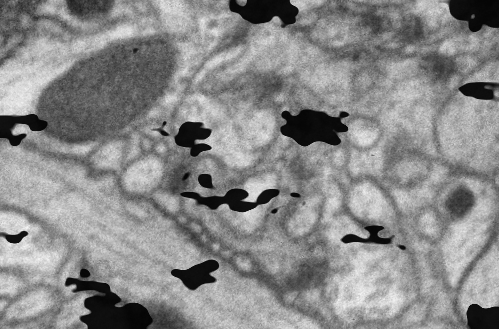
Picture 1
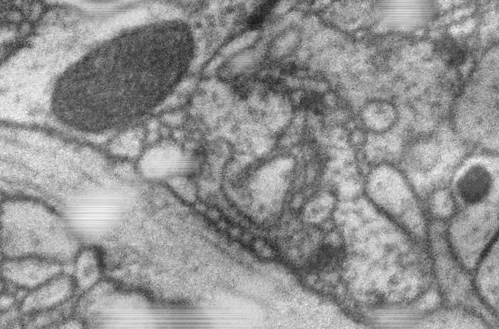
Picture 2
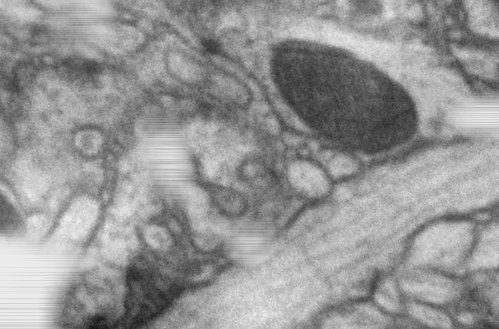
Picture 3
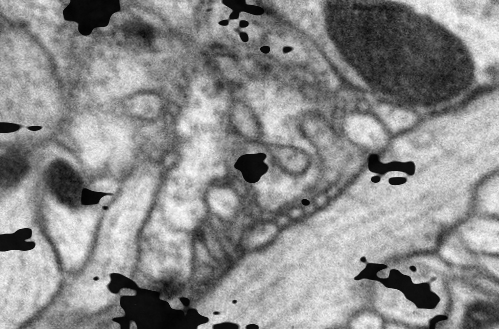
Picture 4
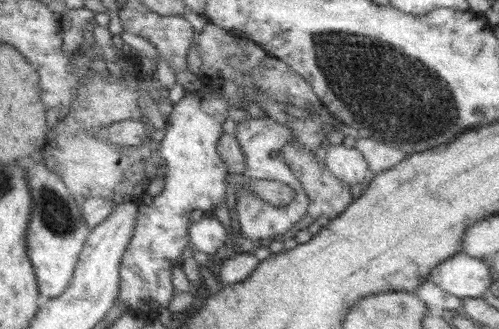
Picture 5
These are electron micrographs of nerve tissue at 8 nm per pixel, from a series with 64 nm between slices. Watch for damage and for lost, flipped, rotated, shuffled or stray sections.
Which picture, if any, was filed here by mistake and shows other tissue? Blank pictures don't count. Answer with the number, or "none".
none

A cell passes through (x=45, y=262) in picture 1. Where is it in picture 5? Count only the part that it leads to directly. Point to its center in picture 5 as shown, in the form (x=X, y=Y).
(x=483, y=239)

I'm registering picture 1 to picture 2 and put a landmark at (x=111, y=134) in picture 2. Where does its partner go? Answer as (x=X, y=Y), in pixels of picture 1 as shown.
(x=95, y=146)

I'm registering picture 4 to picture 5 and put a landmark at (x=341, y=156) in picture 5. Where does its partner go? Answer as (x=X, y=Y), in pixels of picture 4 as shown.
(x=356, y=120)

